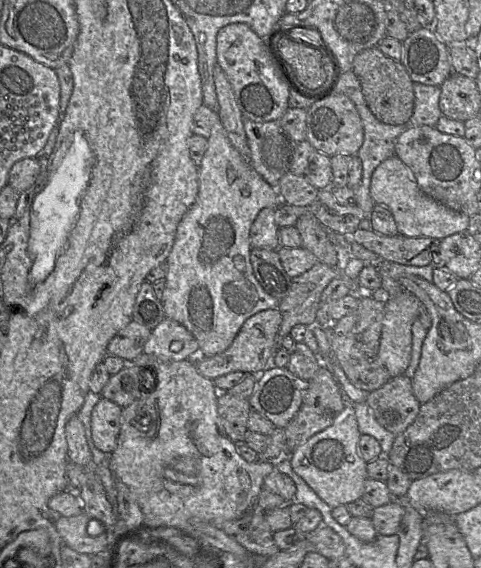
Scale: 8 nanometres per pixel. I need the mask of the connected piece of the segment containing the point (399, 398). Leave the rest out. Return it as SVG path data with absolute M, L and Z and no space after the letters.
M404 375L391 378L382 387L367 394L366 403L377 422L395 436L414 422L421 405L413 394L411 379Z

